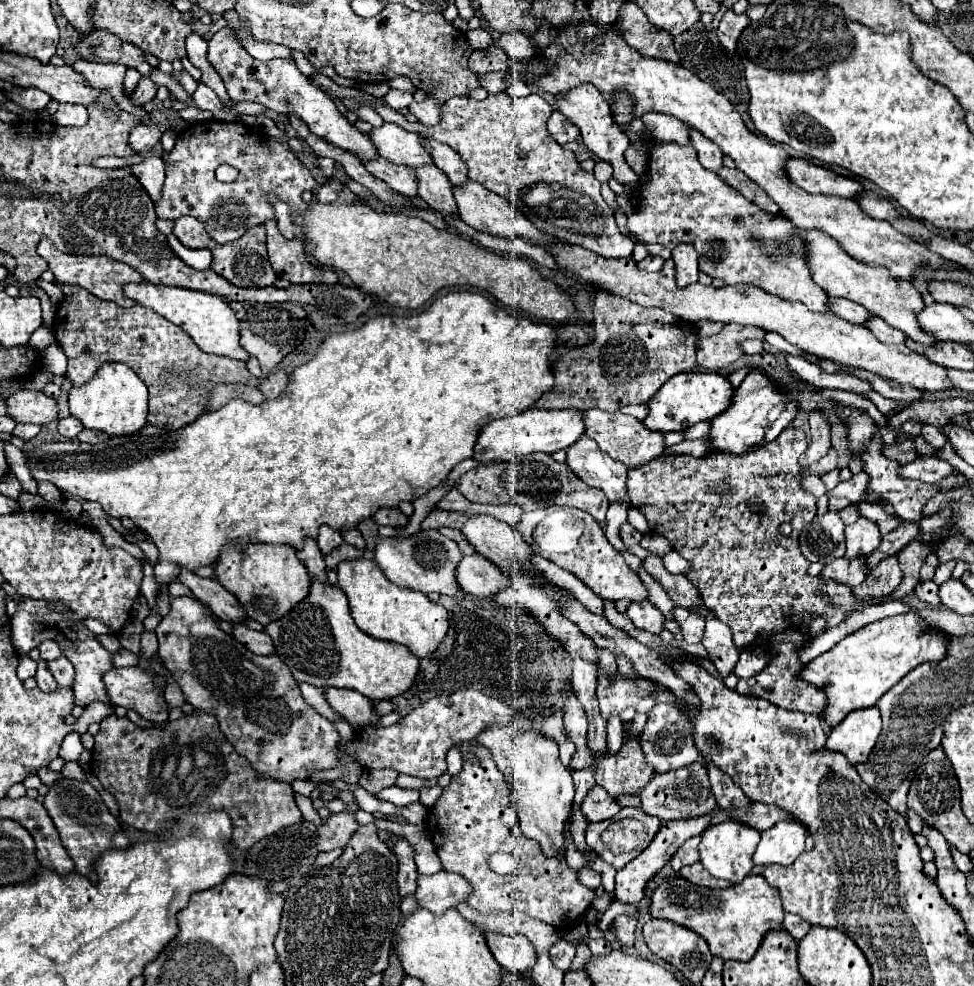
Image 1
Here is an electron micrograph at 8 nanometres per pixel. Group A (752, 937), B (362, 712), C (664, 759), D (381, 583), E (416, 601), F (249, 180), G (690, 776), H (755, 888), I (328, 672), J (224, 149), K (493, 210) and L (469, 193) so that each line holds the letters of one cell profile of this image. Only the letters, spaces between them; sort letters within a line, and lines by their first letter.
A H
B
C
D E
F J
G
I
K L

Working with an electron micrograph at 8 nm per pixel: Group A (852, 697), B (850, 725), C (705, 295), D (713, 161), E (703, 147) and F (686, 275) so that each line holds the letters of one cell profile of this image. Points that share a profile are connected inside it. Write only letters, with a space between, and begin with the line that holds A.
A
B
C
D E
F

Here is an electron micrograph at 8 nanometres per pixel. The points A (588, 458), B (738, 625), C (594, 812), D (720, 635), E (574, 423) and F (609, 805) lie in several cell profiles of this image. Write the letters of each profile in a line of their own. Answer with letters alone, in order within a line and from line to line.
A
B
C F
D
E

